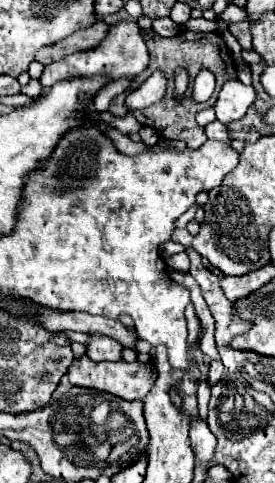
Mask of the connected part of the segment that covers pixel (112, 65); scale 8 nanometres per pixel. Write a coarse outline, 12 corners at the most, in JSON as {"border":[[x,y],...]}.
{"border":[[136,21],[110,25],[104,41],[48,65],[42,87],[106,73],[116,81],[150,61]]}

